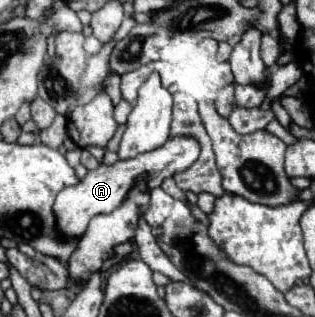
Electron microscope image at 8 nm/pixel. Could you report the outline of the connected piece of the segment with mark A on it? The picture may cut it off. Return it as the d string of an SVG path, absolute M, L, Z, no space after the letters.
M171 136L163 146L155 148L151 152L143 152L143 154L129 158L129 160L119 160L113 166L101 164L97 170L87 172L87 176L77 186L65 188L57 194L55 204L53 204L53 212L57 218L59 232L67 238L81 236L87 230L87 224L93 216L109 214L115 208L119 208L139 180L145 178L147 190L153 190L153 188L161 186L161 182L165 178L173 178L175 174L191 168L195 164L195 160L199 158L199 152L201 152L201 146L193 136Z

